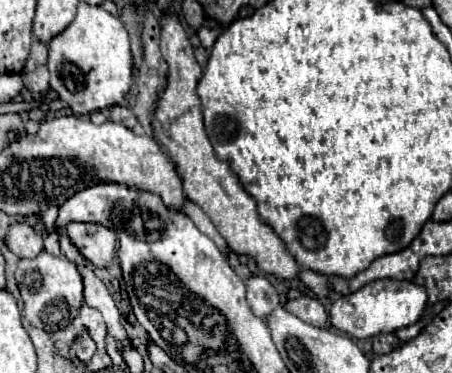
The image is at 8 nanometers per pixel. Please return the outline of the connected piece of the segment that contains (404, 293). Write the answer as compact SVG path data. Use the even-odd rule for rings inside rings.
M375 280L361 290L347 294L333 302L329 310L331 324L354 339L367 339L381 332L395 332L397 328L405 328L415 324L427 308L427 290L415 282L399 282L399 280Z

